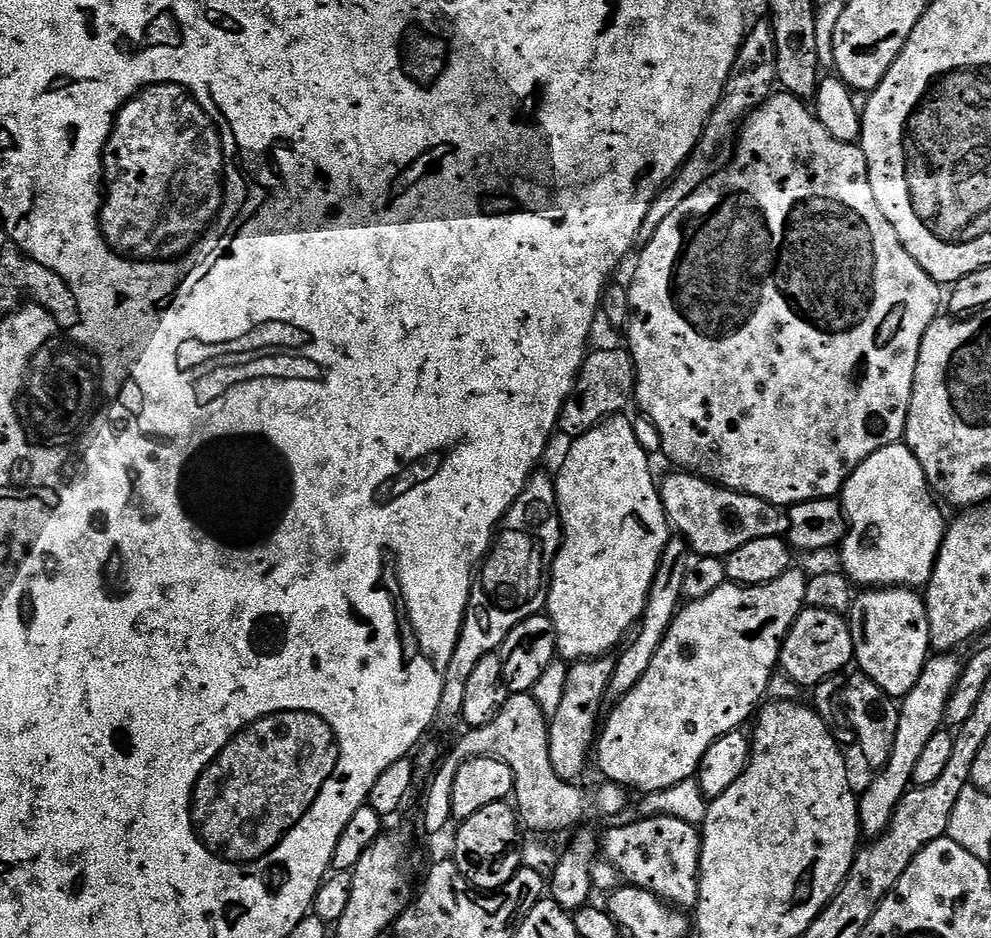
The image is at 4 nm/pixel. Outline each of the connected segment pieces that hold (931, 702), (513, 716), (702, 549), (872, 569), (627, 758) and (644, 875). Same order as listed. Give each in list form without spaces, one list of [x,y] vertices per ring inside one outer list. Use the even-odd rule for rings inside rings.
[[[956,654],[929,655],[926,666],[914,682],[914,690],[899,701],[900,717],[898,718],[898,734],[894,734],[894,750],[890,750],[890,758],[886,766],[875,773],[872,785],[858,796],[860,806],[860,830],[865,837],[875,838],[888,831],[894,818],[894,810],[902,802],[912,784],[914,766],[926,742],[934,738],[934,734],[945,721],[948,713],[948,703],[952,692],[958,686],[960,675],[964,673],[964,664]]]
[[[517,692],[509,695],[506,706],[498,710],[494,722],[481,728],[468,728],[465,736],[456,744],[453,750],[453,761],[469,760],[472,756],[492,756],[496,760],[506,762],[514,774],[514,804],[523,827],[532,832],[564,832],[567,828],[575,829],[584,816],[584,796],[576,789],[575,783],[558,778],[554,774],[554,766],[550,766],[550,746],[548,745],[549,717],[538,706],[538,702],[527,692]]]
[[[672,470],[659,485],[660,501],[664,503],[664,512],[668,515],[668,523],[676,528],[685,544],[696,556],[718,556],[726,558],[738,546],[746,546],[746,542],[754,542],[754,538],[780,536],[786,528],[786,516],[777,505],[766,502],[762,498],[745,496],[743,492],[731,492],[729,488],[713,484],[701,476],[694,476],[691,472]]]
[[[907,443],[882,446],[882,450],[870,454],[866,462],[862,462],[849,474],[842,489],[846,531],[838,545],[838,553],[839,567],[844,575],[856,586],[923,589],[932,577],[946,531],[946,519],[940,513],[939,506],[937,497],[928,487],[922,464],[918,458],[914,458]]]
[[[789,570],[769,584],[746,585],[725,582],[722,586],[718,586],[718,590],[706,594],[706,598],[685,603],[677,611],[675,618],[672,619],[672,625],[668,627],[668,635],[665,636],[658,654],[654,654],[654,662],[650,662],[650,670],[646,670],[646,674],[642,674],[642,678],[638,682],[638,686],[634,686],[634,690],[627,692],[618,701],[615,705],[616,709],[609,714],[608,720],[606,716],[602,727],[599,729],[598,739],[594,745],[594,764],[595,767],[596,764],[600,767],[601,774],[608,779],[608,782],[619,786],[621,789],[623,789],[622,787],[637,788],[637,793],[643,794],[654,790],[666,790],[678,782],[693,779],[696,771],[700,769],[700,763],[706,754],[706,750],[710,750],[713,742],[722,738],[722,734],[730,734],[743,729],[745,727],[744,723],[747,720],[749,723],[753,719],[754,713],[761,707],[765,697],[768,696],[769,682],[777,675],[780,651],[788,632],[792,629],[792,623],[796,621],[806,607],[804,599],[806,598],[808,576],[796,571]]]
[[[636,818],[633,824],[612,828],[602,836],[602,856],[628,879],[625,881],[631,887],[653,892],[665,905],[692,910],[700,893],[700,833],[697,825],[682,822],[682,818]]]

